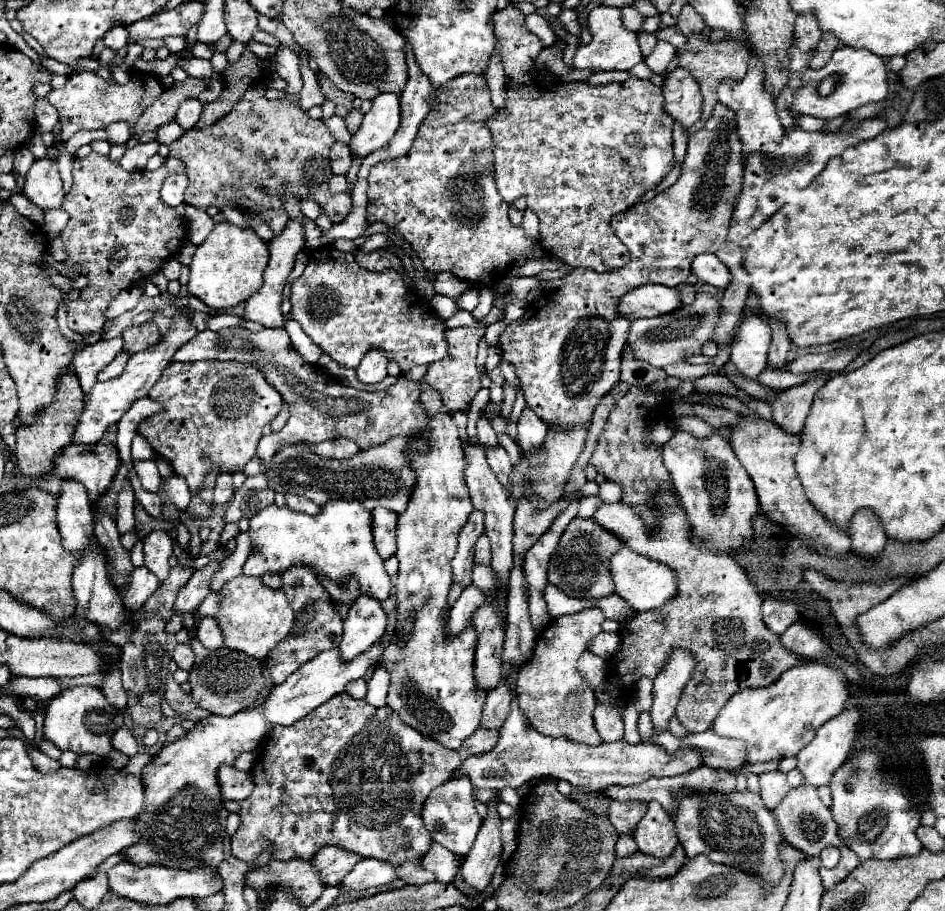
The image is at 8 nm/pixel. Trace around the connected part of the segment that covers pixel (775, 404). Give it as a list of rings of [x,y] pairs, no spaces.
[[[821,372],[819,376],[813,376],[803,384],[785,390],[775,390],[759,384],[757,380],[747,380],[747,378],[745,380],[733,378],[731,382],[755,398],[765,398],[773,410],[773,420],[787,432],[799,434],[803,430],[805,418],[809,416],[815,392],[829,380],[829,376],[831,376],[829,372]]]

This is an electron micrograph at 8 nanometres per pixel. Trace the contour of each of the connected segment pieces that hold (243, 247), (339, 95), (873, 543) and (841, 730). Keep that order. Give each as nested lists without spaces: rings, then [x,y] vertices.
[[[229,222],[215,224],[203,244],[197,246],[197,252],[189,266],[189,292],[201,298],[211,308],[237,306],[253,292],[257,292],[263,284],[263,270],[267,266],[267,258],[267,244],[251,228],[239,228]]]
[[[327,82],[327,92],[325,92],[327,100],[333,100],[335,102],[335,114],[345,118],[347,112],[353,108],[353,96],[351,94],[345,94],[345,92],[337,92],[335,86],[331,82]]]
[[[861,508],[853,514],[849,522],[849,536],[853,542],[853,552],[861,558],[877,556],[887,542],[881,518],[869,508]]]
[[[857,706],[849,708],[849,710],[843,710],[843,714],[831,718],[829,722],[825,722],[825,726],[821,726],[813,738],[811,744],[807,744],[799,754],[797,754],[797,768],[801,770],[803,774],[803,782],[801,786],[829,786],[831,784],[831,778],[835,774],[835,770],[845,762],[851,746],[853,746],[853,740],[855,740],[855,728],[857,724],[861,722],[861,712]]]

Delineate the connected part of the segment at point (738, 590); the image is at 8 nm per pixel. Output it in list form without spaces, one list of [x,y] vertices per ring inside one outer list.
[[[657,490],[649,506],[653,510],[657,506],[661,520],[653,532],[643,526],[641,514],[623,500],[599,504],[593,514],[601,526],[607,526],[607,530],[623,538],[631,550],[673,566],[679,578],[677,598],[657,610],[635,612],[619,622],[623,646],[608,663],[607,679],[611,687],[625,695],[642,677],[654,680],[673,648],[689,648],[697,658],[697,668],[681,694],[675,714],[687,732],[705,732],[711,728],[717,710],[721,710],[735,692],[769,686],[783,672],[807,658],[787,650],[781,644],[781,638],[765,626],[761,618],[761,594],[745,568],[741,568],[731,554],[711,550],[707,540],[693,540],[687,512],[673,490]]]

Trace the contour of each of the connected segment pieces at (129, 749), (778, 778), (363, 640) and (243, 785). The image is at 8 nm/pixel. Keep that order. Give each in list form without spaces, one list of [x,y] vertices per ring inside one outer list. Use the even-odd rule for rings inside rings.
[[[123,726],[123,730],[119,730],[115,736],[113,736],[113,748],[125,752],[127,756],[135,756],[139,754],[139,744],[137,744],[131,732]]]
[[[767,772],[759,776],[761,780],[761,798],[769,810],[775,810],[775,806],[791,792],[791,786],[787,784],[787,778],[783,772]]]
[[[361,594],[347,618],[343,620],[343,638],[339,642],[339,654],[343,662],[353,660],[361,652],[369,650],[385,632],[387,616],[381,604],[365,594]]]
[[[223,764],[217,770],[217,782],[219,782],[223,802],[229,802],[229,800],[243,802],[253,790],[251,772],[249,770],[243,772],[243,770],[237,770],[235,766],[227,766],[227,764]]]

